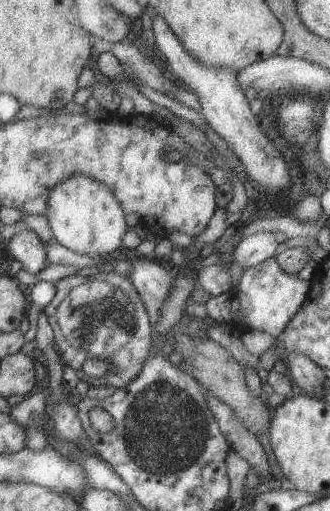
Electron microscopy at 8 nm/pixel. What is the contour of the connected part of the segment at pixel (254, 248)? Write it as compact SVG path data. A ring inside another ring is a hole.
M256 233L250 237L242 237L236 245L232 257L244 267L256 267L266 259L274 259L278 255L280 243L276 243L276 233Z

